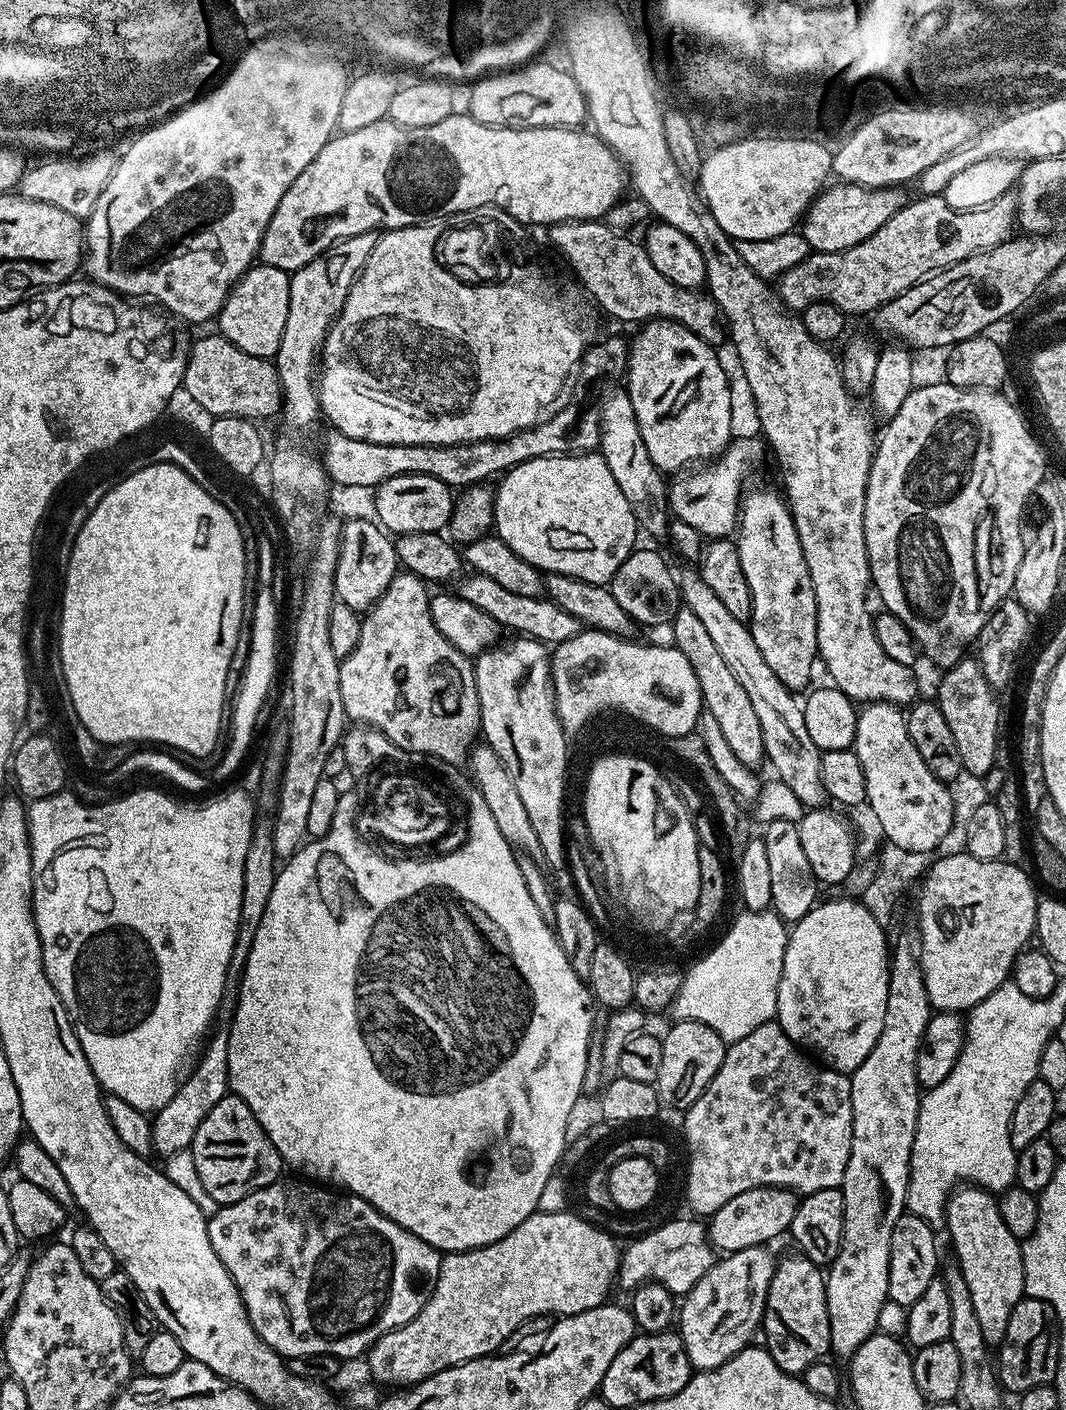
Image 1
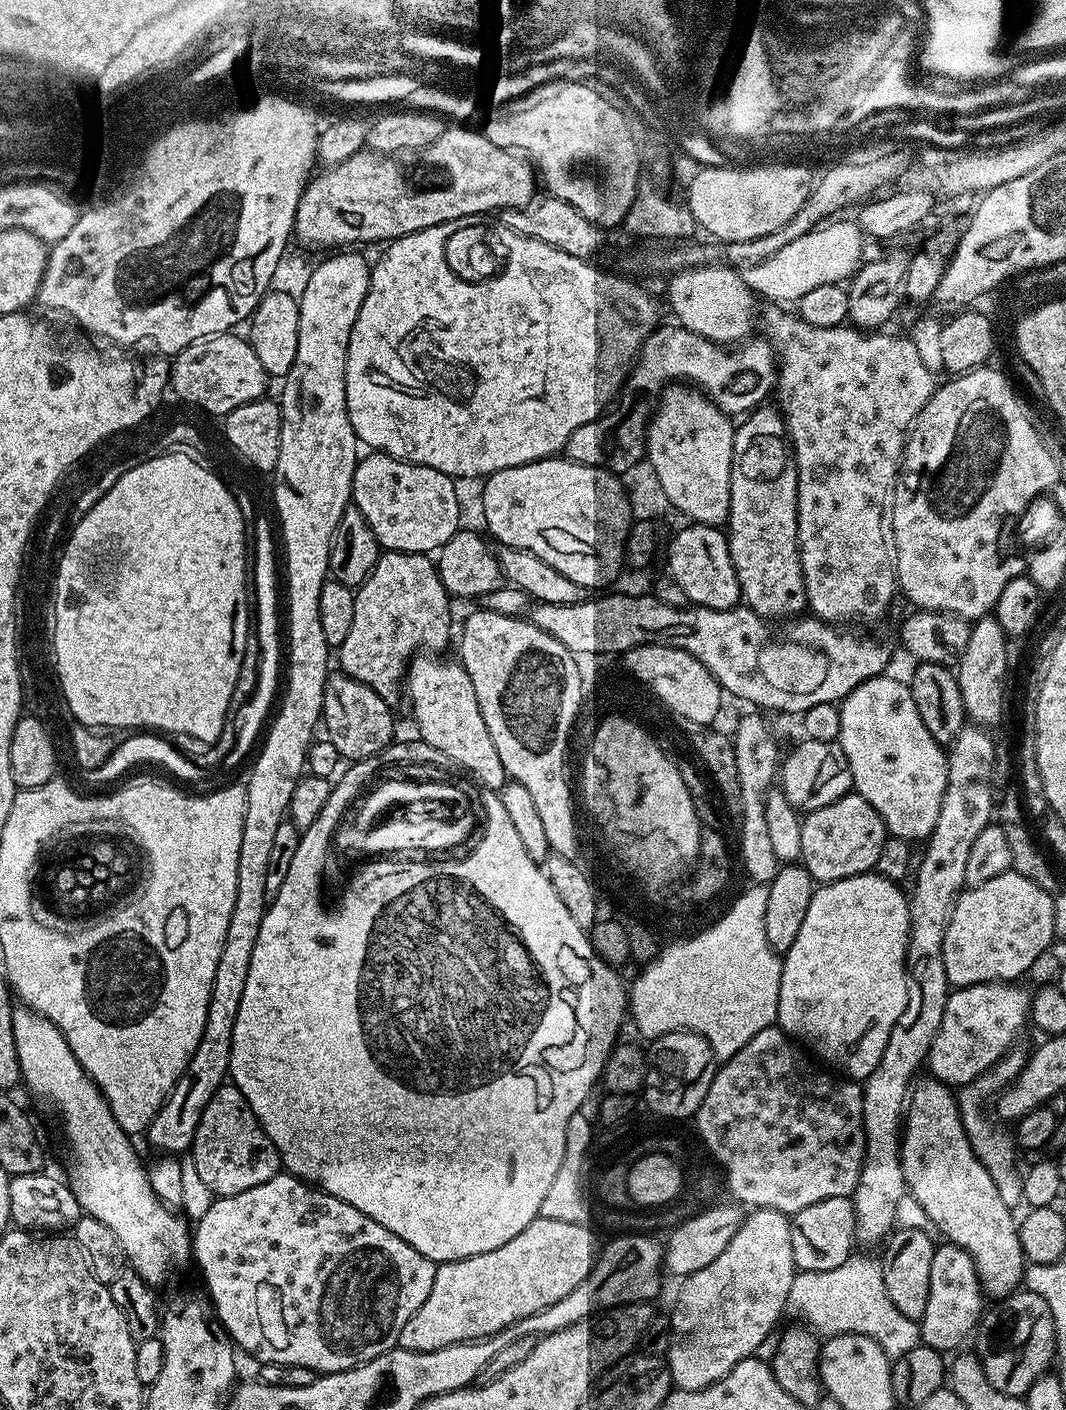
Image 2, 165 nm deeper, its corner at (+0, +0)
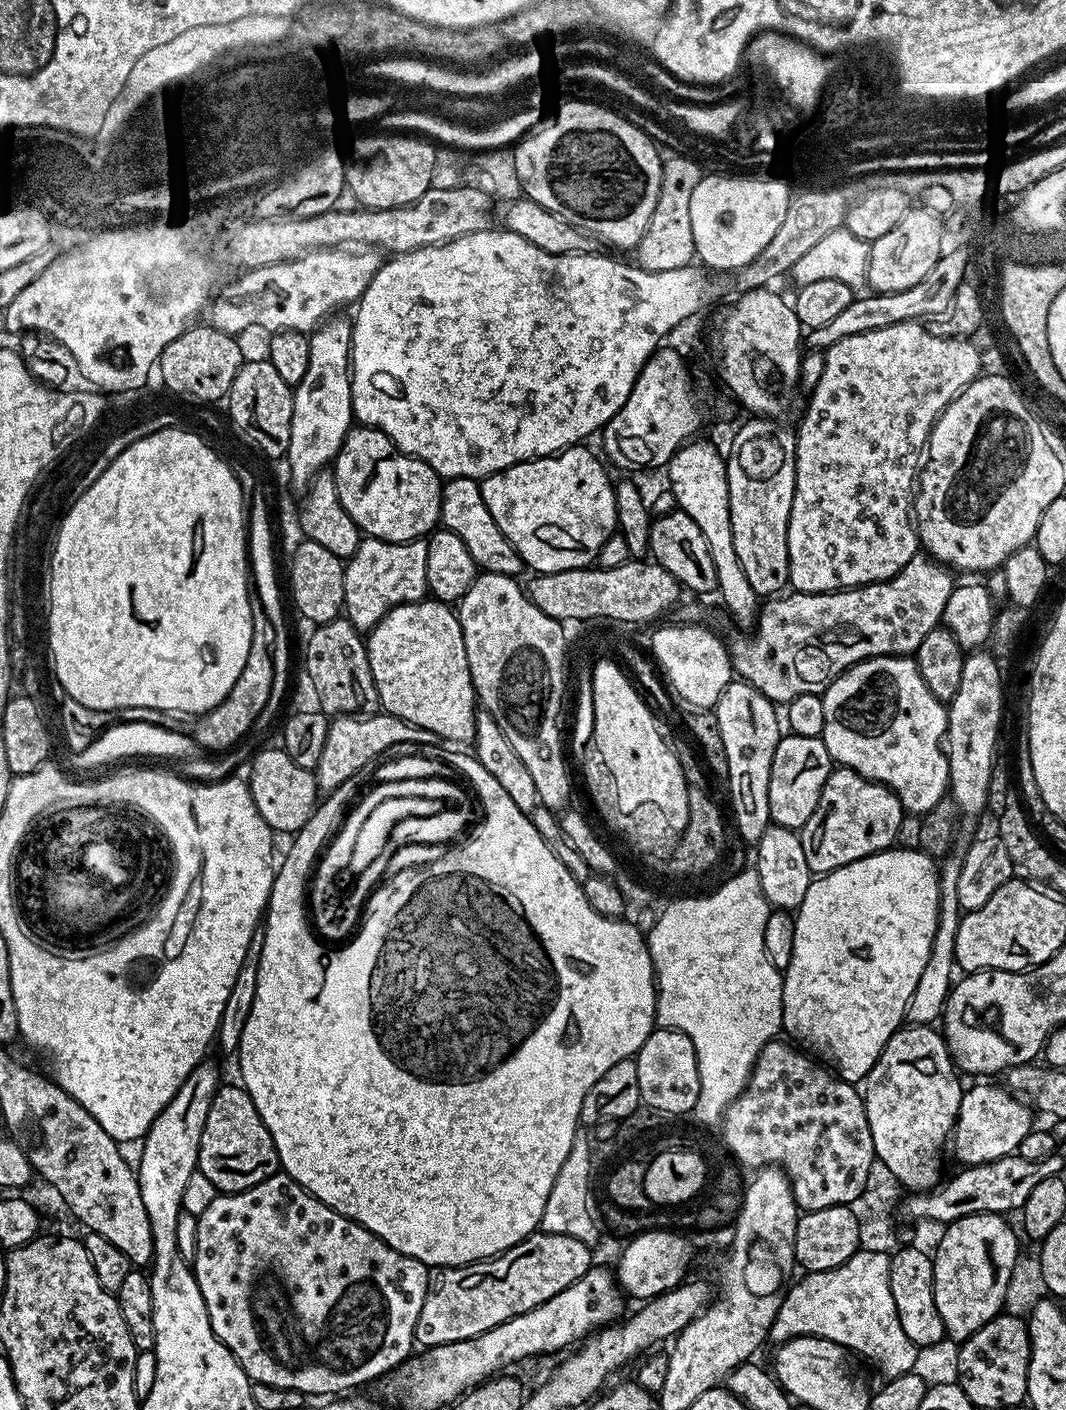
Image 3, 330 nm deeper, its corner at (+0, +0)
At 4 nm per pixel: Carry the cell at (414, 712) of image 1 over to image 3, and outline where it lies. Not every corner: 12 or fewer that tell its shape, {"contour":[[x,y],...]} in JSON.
{"contour":[[361,539],[344,612],[370,630],[429,595],[427,539]]}

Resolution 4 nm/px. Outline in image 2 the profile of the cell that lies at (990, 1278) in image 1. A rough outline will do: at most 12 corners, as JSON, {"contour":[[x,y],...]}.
{"contour":[[915,1101],[904,1162],[985,1305],[1028,1279],[998,1182],[953,1105]]}

